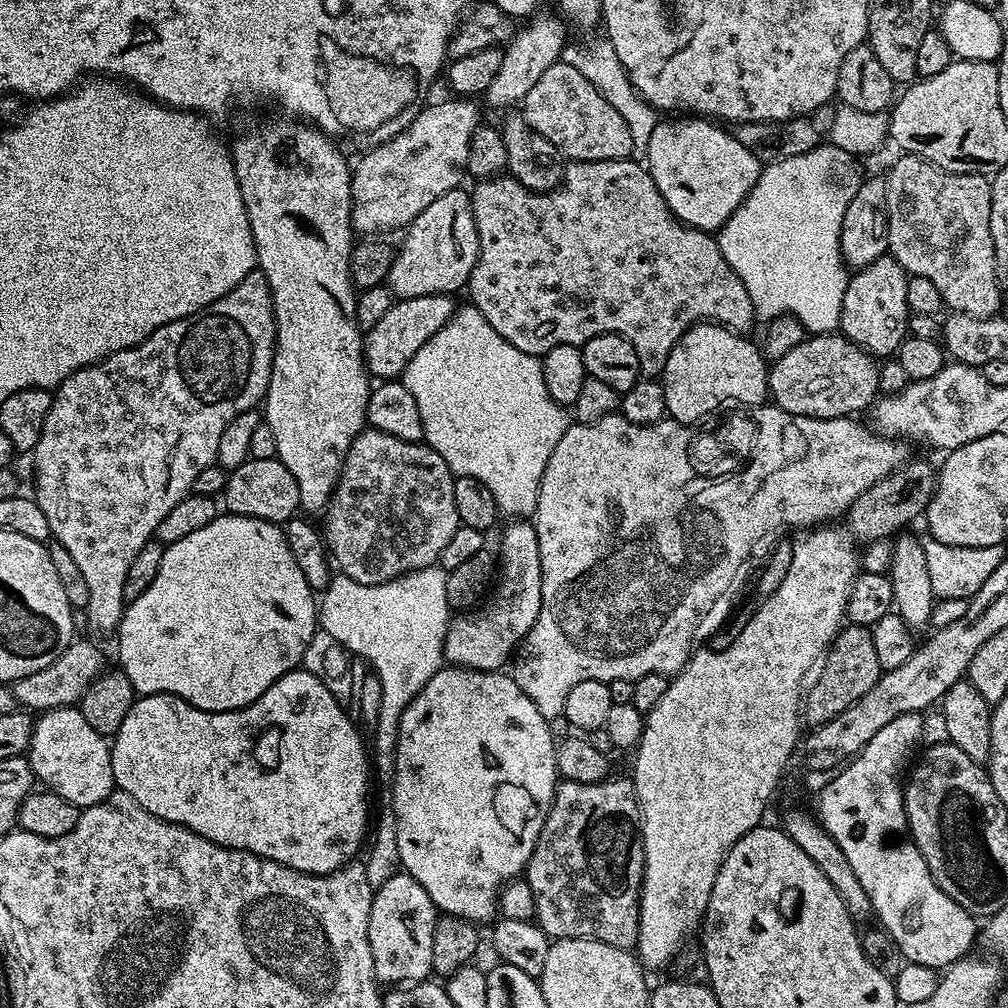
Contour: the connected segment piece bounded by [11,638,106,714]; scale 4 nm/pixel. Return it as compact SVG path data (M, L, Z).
M73 639L68 648L50 666L34 674L26 674L11 685L12 697L21 709L43 714L50 708L71 708L84 699L86 690L105 671L104 656L88 640Z

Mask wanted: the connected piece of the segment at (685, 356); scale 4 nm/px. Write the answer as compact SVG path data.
M715 322L694 324L670 350L670 358L666 358L662 383L668 416L692 426L727 400L733 400L736 406L759 406L770 396L769 369L763 351L748 338Z

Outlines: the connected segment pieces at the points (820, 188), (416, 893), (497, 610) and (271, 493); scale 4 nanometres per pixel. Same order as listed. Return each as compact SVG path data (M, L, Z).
M821 142L797 156L773 159L761 167L760 177L747 198L718 229L722 258L726 258L730 270L742 278L742 286L746 286L746 294L750 294L750 302L761 321L771 322L778 316L797 316L812 334L835 333L839 329L842 298L850 275L840 257L840 231L846 206L850 198L854 198L862 179L852 164L855 164L854 157L831 142Z
M403 870L373 891L368 937L370 954L374 958L374 974L381 985L407 986L427 981L433 975L434 926L437 919L438 910L430 894L426 894L416 879Z
M519 519L515 524L500 540L504 549L498 557L498 583L491 593L492 601L457 615L457 620L455 617L449 623L444 639L444 659L449 665L473 668L479 672L503 669L513 659L521 640L536 624L542 610L542 562L538 554L538 534L535 523L527 519Z
M249 458L242 466L231 469L227 473L222 493L222 504L234 516L258 518L271 524L283 525L293 519L301 511L298 482L294 482L294 474L286 470L286 466L278 458Z

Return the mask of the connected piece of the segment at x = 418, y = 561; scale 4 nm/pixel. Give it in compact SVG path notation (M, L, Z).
M375 430L361 432L360 435L354 438L354 442L346 454L340 476L336 480L336 489L333 490L332 497L328 499L326 509L328 521L322 524L324 542L328 546L328 551L335 567L343 575L354 578L354 582L362 582L363 584L385 584L391 580L396 580L399 576L406 575L407 572L417 572L423 568L433 567L439 561L446 542L450 542L450 537L454 535L454 530L458 530L461 526L458 518L458 506L454 506L455 481L456 476L450 470L450 466L446 466L442 454L438 454L433 448L428 447L427 444L423 442L418 444L402 442L402 438L390 438L390 434L382 434Z

